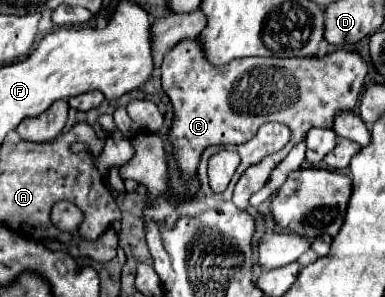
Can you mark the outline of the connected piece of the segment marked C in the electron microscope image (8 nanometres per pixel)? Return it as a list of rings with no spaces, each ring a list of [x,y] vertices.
[[[195,39],[177,43],[163,59],[161,85],[173,105],[169,141],[173,145],[173,159],[181,173],[181,181],[191,183],[197,179],[199,159],[207,147],[247,143],[261,125],[269,121],[285,123],[293,133],[289,145],[249,167],[237,181],[232,201],[239,209],[245,209],[249,197],[267,183],[269,173],[305,139],[309,129],[331,129],[337,113],[355,111],[365,77],[367,63],[357,53],[343,49],[323,57],[273,59],[271,63],[265,63],[261,57],[245,57],[231,61],[221,69],[213,69],[205,57],[201,57],[201,47]]]

